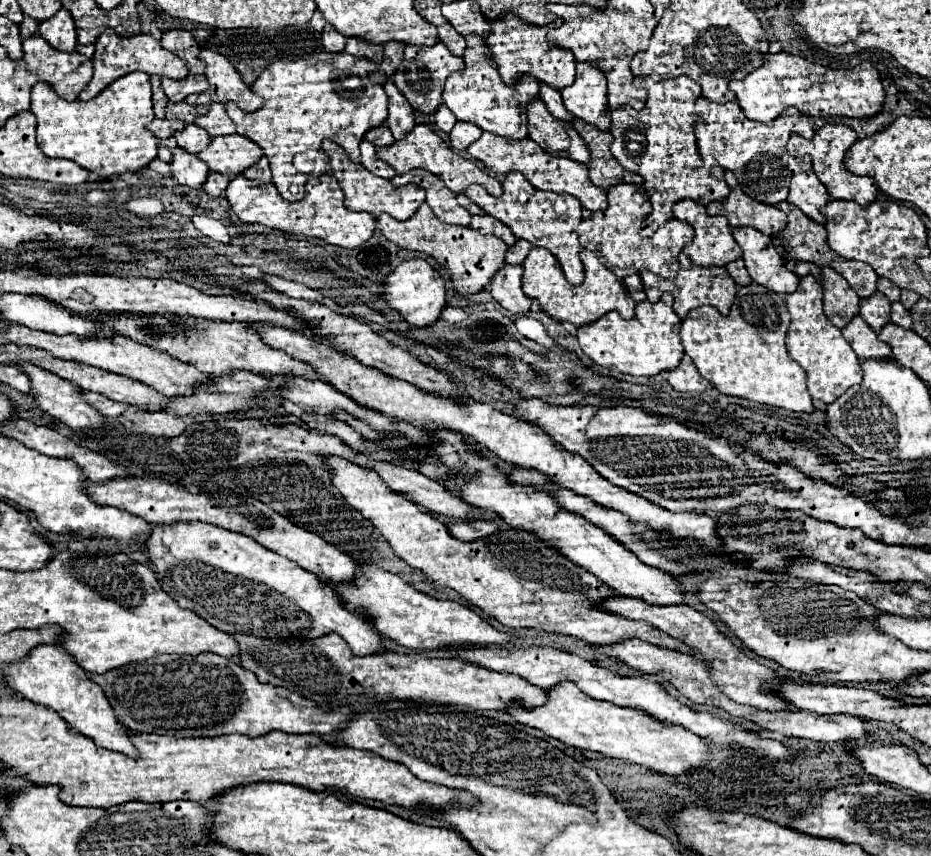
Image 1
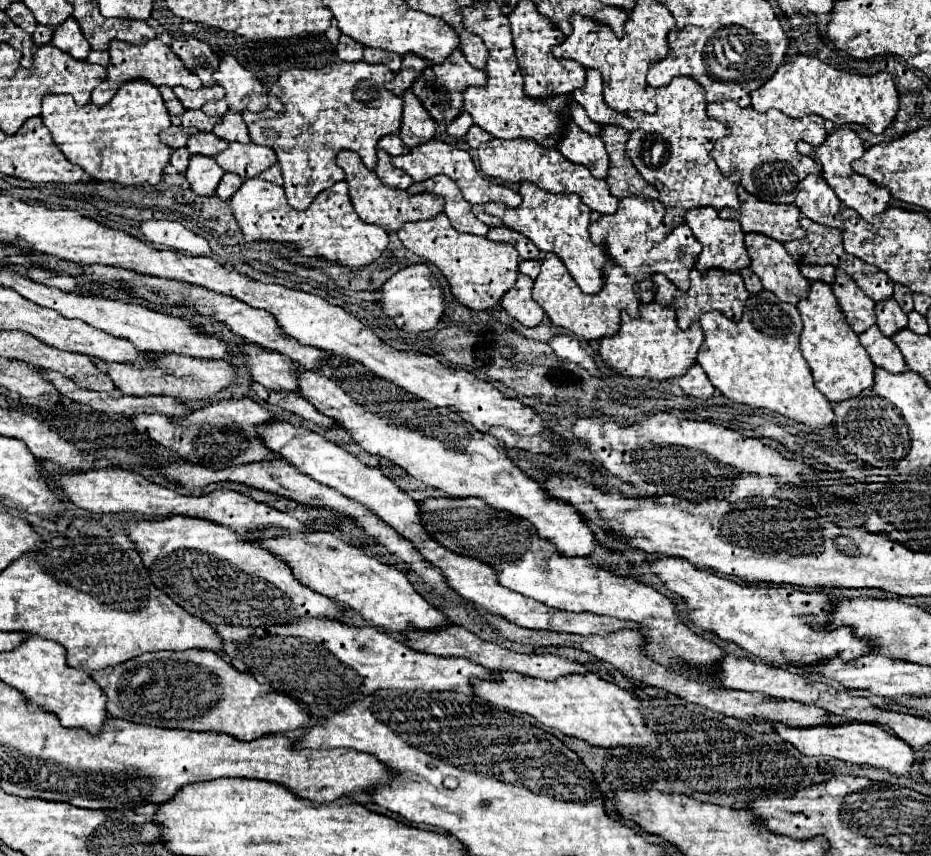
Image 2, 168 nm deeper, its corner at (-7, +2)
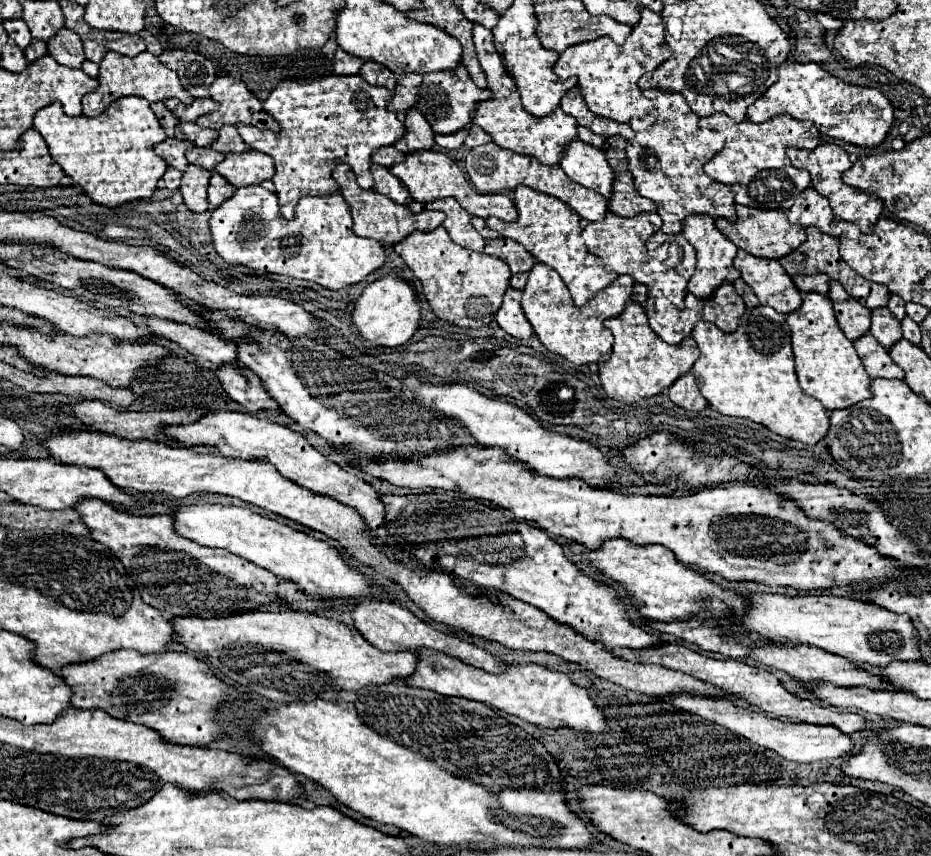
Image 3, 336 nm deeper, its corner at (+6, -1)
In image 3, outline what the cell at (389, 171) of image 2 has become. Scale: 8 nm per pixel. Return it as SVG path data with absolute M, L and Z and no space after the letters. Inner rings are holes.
M372 165L370 167L372 171L372 177L374 177L374 189L382 195L388 195L392 201L396 203L402 203L402 205L408 205L412 199L408 195L408 191L404 191L404 185L400 183L400 179L396 179L388 167L382 167L382 165Z

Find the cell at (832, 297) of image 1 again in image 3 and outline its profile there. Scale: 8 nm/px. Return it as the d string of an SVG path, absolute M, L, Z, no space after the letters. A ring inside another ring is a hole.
M830 281L828 297L834 305L838 325L850 341L856 341L858 335L868 333L870 329L870 309L868 307L864 307L860 301L850 297L844 291L844 287L836 281Z

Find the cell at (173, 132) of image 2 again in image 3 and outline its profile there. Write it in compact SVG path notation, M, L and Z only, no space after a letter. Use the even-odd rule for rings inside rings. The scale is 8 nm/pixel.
M168 137L168 139L164 139L162 143L158 143L156 147L154 147L154 151L156 151L156 155L160 155L170 167L174 167L174 169L178 169L178 171L186 171L186 165L188 165L188 161L186 161L186 151L188 149L192 149L194 145L192 143L188 143L188 141L180 141L180 139L174 139L174 137Z

